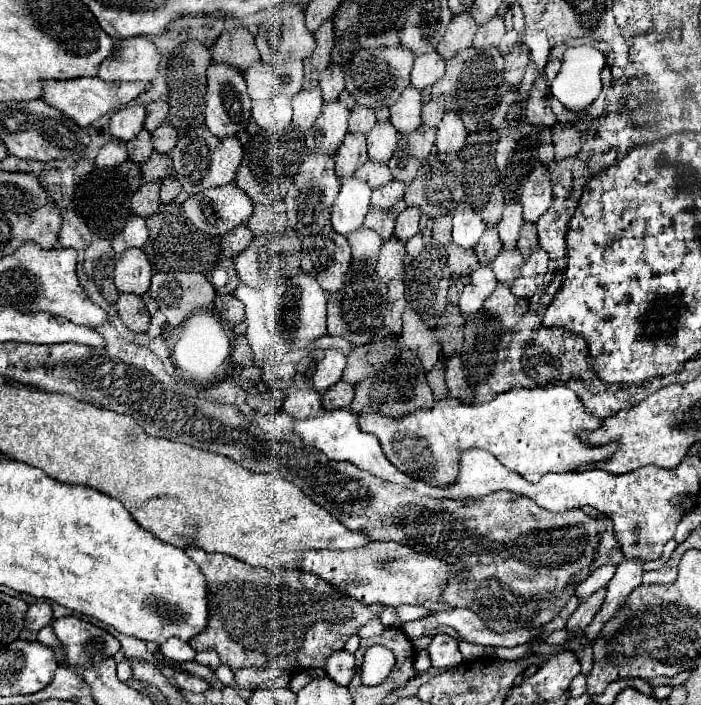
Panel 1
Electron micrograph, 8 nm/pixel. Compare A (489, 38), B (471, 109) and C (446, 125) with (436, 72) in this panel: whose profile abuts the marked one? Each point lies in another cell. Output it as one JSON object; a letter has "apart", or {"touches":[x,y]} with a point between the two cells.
{"A":"apart","B":{"touches":[443,73]},"C":"apart"}

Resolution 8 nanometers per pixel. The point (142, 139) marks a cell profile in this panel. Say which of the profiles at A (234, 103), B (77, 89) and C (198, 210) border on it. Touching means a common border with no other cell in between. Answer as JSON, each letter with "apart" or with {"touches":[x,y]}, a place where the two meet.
{"A":"apart","B":"apart","C":"apart"}

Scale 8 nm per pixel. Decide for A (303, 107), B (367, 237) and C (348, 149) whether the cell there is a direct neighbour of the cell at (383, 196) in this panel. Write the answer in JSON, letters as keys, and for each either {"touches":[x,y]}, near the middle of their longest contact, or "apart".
{"A":"apart","B":"apart","C":"apart"}

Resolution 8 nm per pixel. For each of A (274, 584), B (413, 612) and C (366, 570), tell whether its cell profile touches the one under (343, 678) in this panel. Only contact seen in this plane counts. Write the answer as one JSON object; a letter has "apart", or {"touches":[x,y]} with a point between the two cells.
{"A":{"touches":[329,655]},"B":"apart","C":"apart"}

